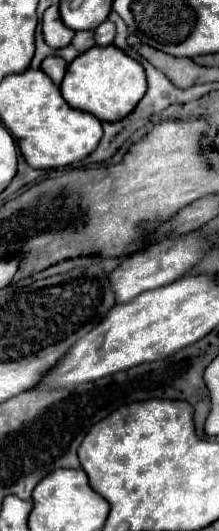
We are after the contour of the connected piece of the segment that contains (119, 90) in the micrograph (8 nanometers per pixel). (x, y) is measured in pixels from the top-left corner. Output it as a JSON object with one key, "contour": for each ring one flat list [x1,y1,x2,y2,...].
{"contour":[[114,45,106,47,92,47,80,53,66,71,64,81,60,83,62,97,68,105,78,111,86,111,94,115,98,121,120,121,124,119,144,97,146,93,146,75,138,61,128,57,122,49]]}

